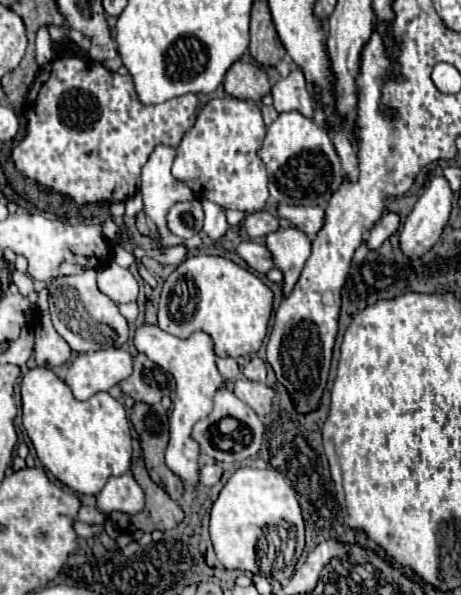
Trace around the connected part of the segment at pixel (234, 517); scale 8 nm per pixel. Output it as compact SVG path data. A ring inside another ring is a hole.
M244 467L244 469L238 469L238 471L234 471L234 475L232 475L232 477L226 481L226 485L222 487L222 491L220 491L218 499L216 499L216 501L214 501L214 505L212 505L212 511L210 511L210 537L212 537L212 543L214 543L214 551L216 551L216 557L220 559L220 563L222 563L226 569L240 569L240 571L248 571L248 573L264 573L264 575L268 575L268 577L272 577L272 575L274 575L274 571L278 571L278 575L282 573L282 579L284 579L284 577L288 577L288 575L290 575L290 571L294 569L294 563L296 563L296 559L302 555L302 547L304 547L304 519L302 519L302 511L300 511L300 505L298 505L298 499L296 499L296 491L294 491L294 489L292 489L292 487L286 483L284 475L282 475L282 473L278 473L276 469L252 469L252 467ZM282 523L288 523L288 525L290 525L290 527L294 527L294 531L296 531L296 535L294 535L296 539L294 539L294 557L292 557L292 561L286 561L286 559L284 559L284 551L286 551L286 549L280 549L282 541L278 541L278 547L274 547L274 541L268 541L268 537L266 537L266 533L268 533L272 527L276 527L276 525L280 527Z

